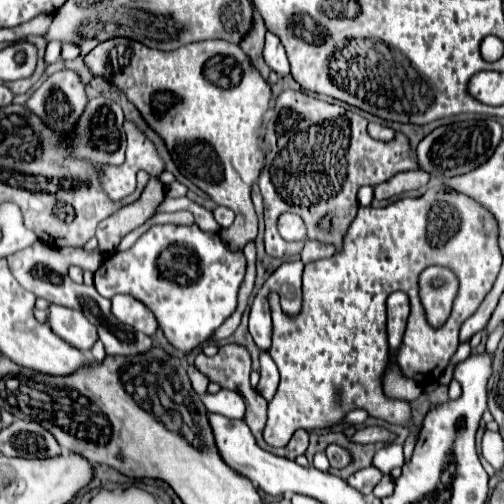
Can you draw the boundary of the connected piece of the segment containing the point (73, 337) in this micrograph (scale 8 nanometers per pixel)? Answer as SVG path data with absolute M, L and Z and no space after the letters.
M50 304L46 322L56 336L60 336L64 342L76 346L82 352L88 352L98 340L96 326L92 326L82 312Z

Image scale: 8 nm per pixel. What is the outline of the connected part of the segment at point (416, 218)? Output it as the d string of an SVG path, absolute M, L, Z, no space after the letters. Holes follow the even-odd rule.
M444 184L428 188L426 194L418 198L402 198L382 208L360 208L342 240L342 250L334 258L306 264L302 274L302 310L296 316L288 316L280 310L278 300L272 300L274 334L270 356L280 370L280 386L268 404L264 440L270 446L286 446L298 428L332 426L354 408L362 408L370 416L388 424L406 426L410 434L416 434L418 428L412 424L410 402L388 398L382 390L382 378L392 364L386 334L386 298L396 290L402 290L410 298L408 334L402 340L402 348L398 348L394 354L402 376L412 378L418 384L434 384L458 348L458 330L462 322L478 310L500 272L502 254L498 248L496 232L496 220L492 220L484 208L480 208L474 200L468 200L468 196L444 188ZM432 264L452 268L460 280L460 290L454 300L452 314L448 322L438 330L432 330L424 318L416 284L418 274Z

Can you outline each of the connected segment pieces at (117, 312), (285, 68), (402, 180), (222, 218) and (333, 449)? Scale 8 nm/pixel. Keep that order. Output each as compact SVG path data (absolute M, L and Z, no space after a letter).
M114 296L112 298L112 316L118 322L128 324L148 336L152 336L158 330L156 318L148 312L148 308L144 308L144 304L140 304L138 300L132 300L132 296Z
M266 32L266 46L264 46L264 60L266 64L278 74L278 76L286 76L290 74L290 64L284 52L284 46L280 44L278 36Z
M410 170L410 172L400 172L396 176L392 176L390 180L374 186L374 198L376 200L388 200L392 196L398 196L402 192L410 192L410 190L418 190L420 186L426 186L428 182L428 174L422 170Z
M218 206L218 208L214 210L214 218L216 218L216 222L218 222L222 228L228 228L228 226L234 222L234 212L228 210L226 206Z
M330 444L330 446L324 450L324 454L328 456L332 468L344 468L344 466L350 464L350 454L348 454L344 448L336 446L336 444Z

